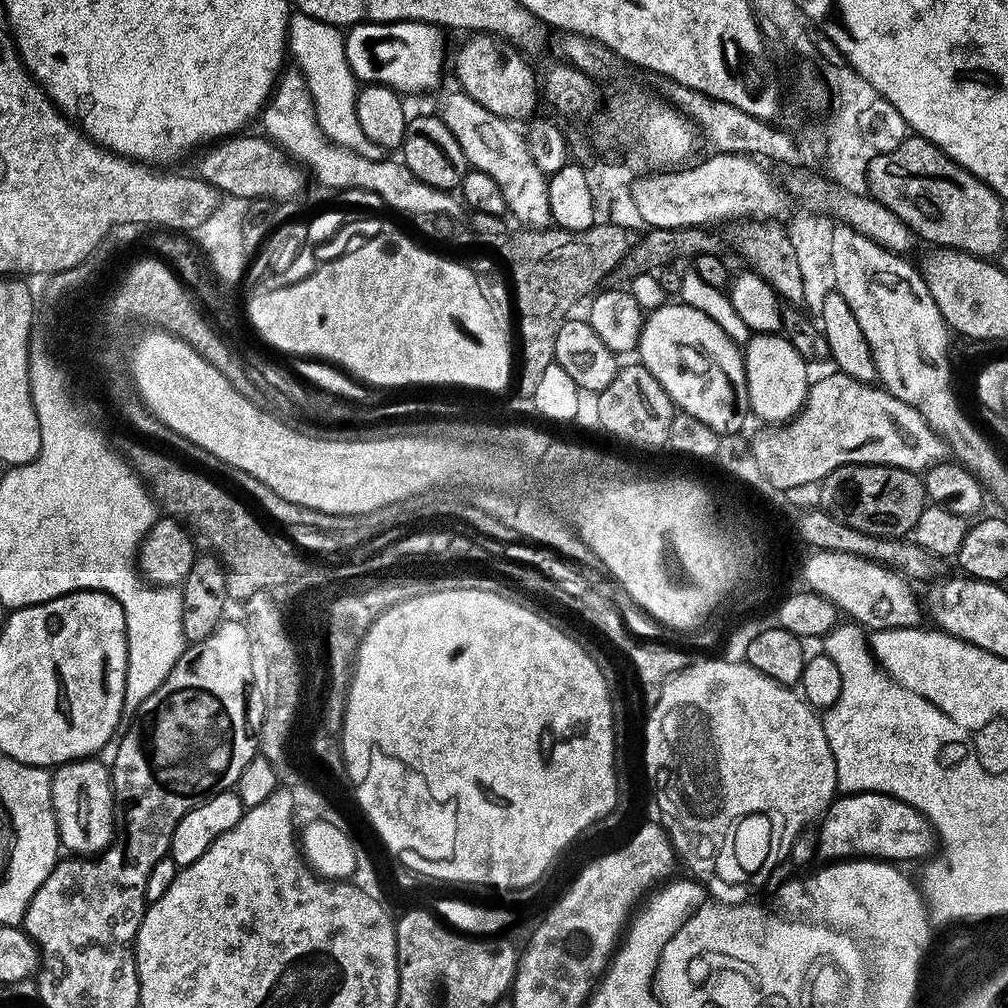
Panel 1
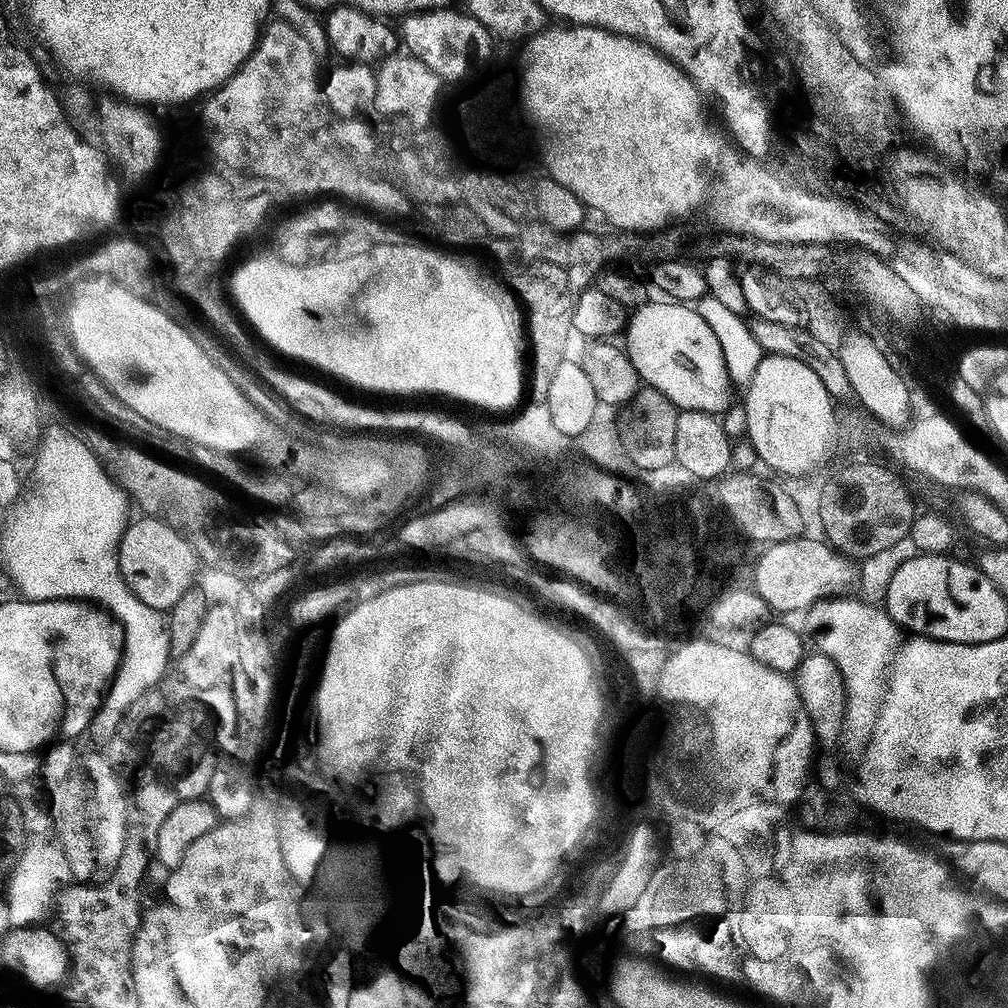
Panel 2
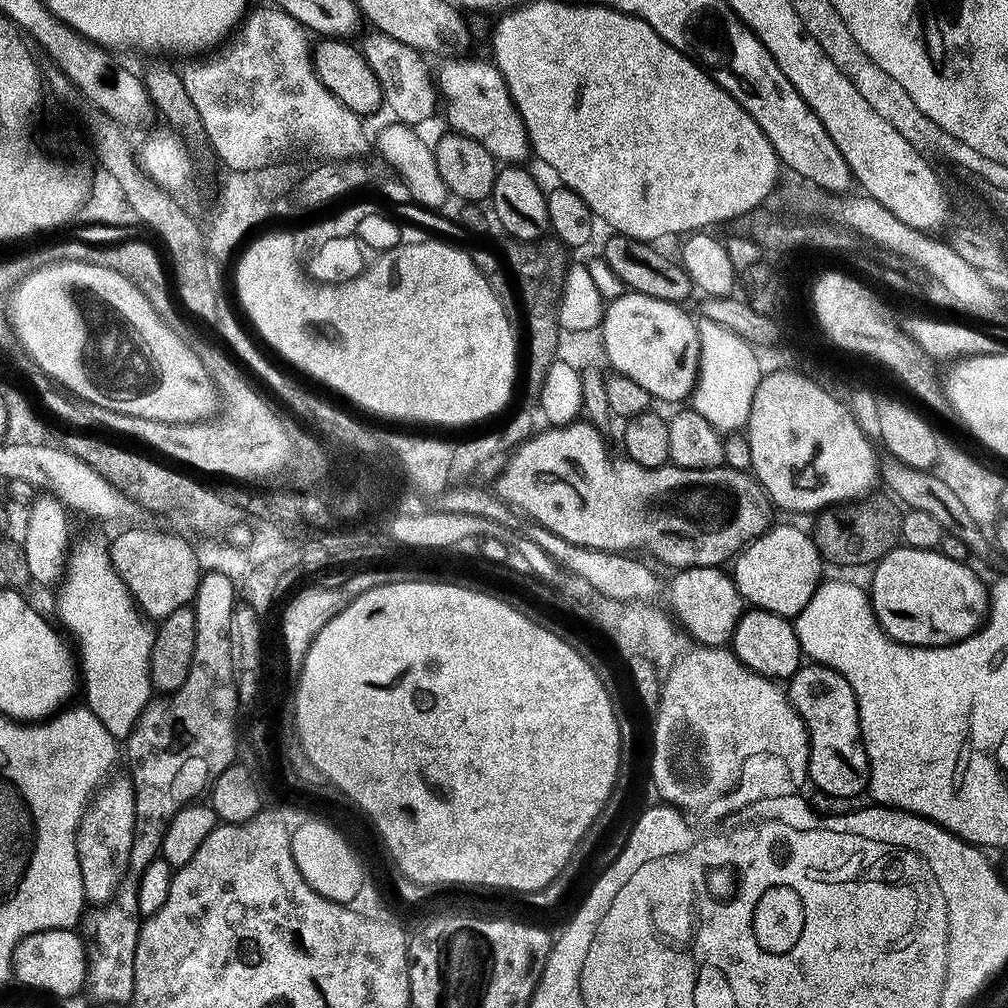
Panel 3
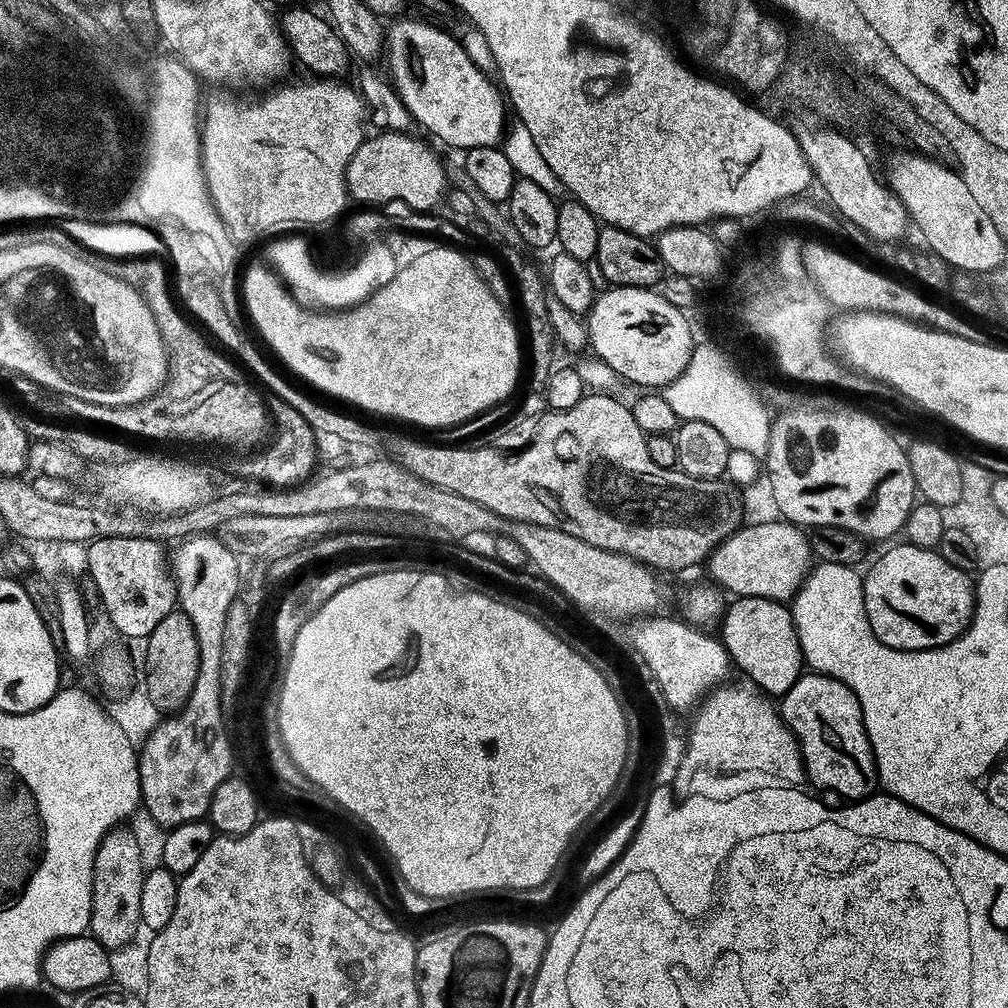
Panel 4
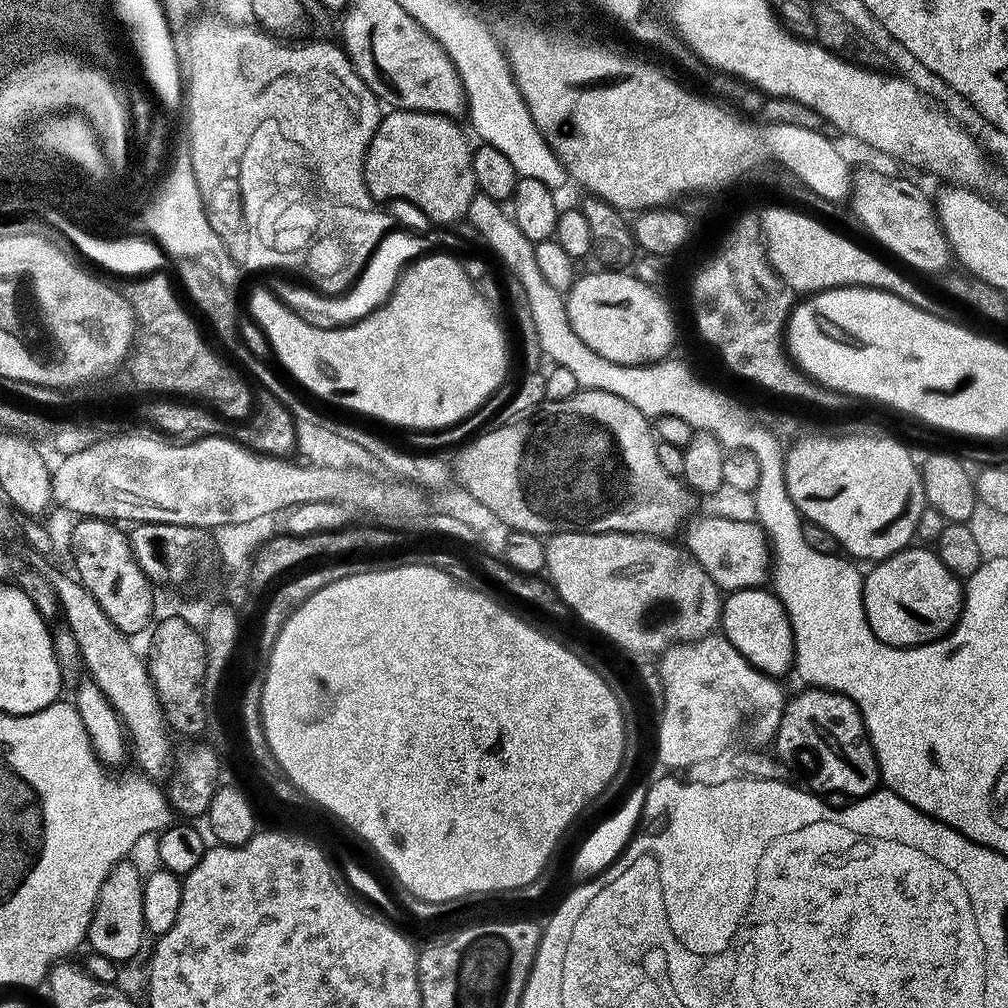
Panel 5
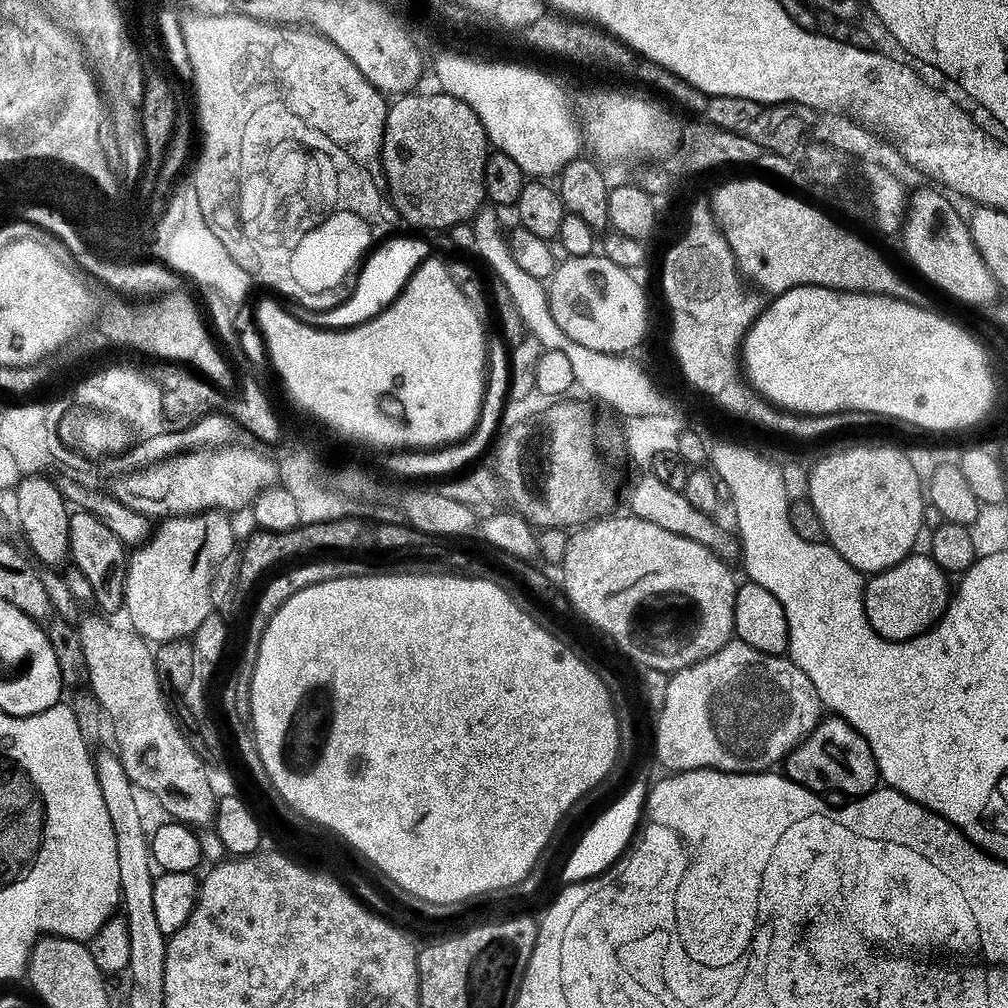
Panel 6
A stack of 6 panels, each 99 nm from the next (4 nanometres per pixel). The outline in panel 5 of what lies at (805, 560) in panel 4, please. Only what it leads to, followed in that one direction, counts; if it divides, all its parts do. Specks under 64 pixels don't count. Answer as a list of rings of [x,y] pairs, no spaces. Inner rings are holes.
[[[709,514],[699,516],[683,529],[682,541],[683,547],[697,560],[698,566],[721,590],[736,592],[740,588],[761,587],[770,576],[770,545],[763,528],[753,521],[731,521],[730,518]]]

